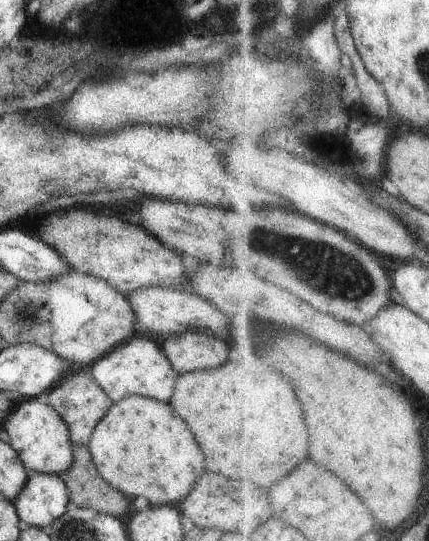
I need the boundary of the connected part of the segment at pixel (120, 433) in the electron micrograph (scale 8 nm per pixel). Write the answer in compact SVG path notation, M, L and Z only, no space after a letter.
M131 396L117 402L105 414L105 418L97 423L87 446L91 460L105 482L109 482L113 488L127 496L145 496L153 506L165 506L183 500L191 492L195 480L205 472L205 456L199 450L187 424L175 414L169 404L143 396Z

